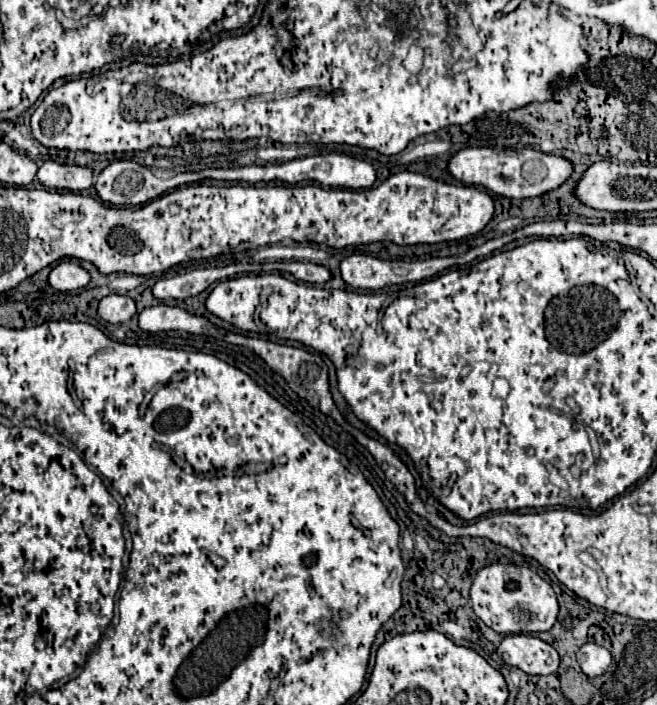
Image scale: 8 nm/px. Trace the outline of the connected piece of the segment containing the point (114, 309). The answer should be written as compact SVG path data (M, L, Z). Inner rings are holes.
M111 294L99 302L97 314L111 324L123 324L135 314L135 302L129 296Z

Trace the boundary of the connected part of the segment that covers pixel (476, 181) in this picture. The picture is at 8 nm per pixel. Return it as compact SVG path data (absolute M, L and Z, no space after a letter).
M463 148L449 158L447 172L465 186L483 186L507 198L541 196L569 178L573 166L569 160L531 148L523 150L493 150L493 148Z

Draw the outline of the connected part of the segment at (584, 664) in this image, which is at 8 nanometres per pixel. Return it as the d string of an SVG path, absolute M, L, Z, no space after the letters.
M589 642L589 644L583 644L579 648L577 662L579 662L579 666L581 666L585 676L595 678L595 676L601 676L609 668L611 654L603 646L597 646L597 644Z

